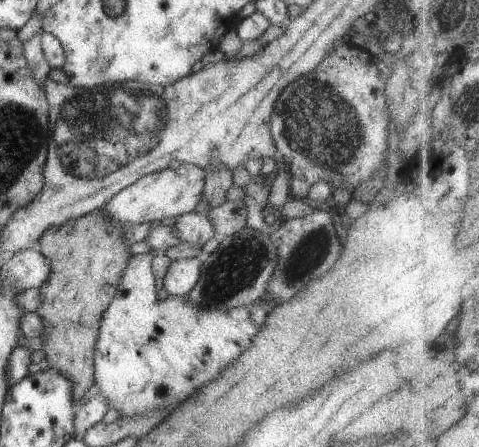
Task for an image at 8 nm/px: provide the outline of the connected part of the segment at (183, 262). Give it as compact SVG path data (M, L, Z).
M200 256L172 260L162 278L162 287L169 295L187 296L195 288L201 265Z

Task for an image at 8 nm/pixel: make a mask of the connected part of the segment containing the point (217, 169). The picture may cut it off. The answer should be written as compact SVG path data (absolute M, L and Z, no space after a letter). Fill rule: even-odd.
M213 162L204 170L202 198L207 201L208 210L225 201L225 193L231 188L231 170L223 163Z

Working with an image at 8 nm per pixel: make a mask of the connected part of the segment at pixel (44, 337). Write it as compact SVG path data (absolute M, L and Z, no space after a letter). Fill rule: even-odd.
M104 207L92 210L83 216L66 220L56 227L46 228L38 238L41 254L49 263L47 280L39 287L42 298L41 305L35 312L43 319L43 330L39 338L43 341L40 351L49 369L60 372L72 384L72 399L78 401L93 386L93 351L98 335L99 321L102 312L113 298L118 280L124 271L129 246L123 239L126 227L119 223L110 223L104 219Z

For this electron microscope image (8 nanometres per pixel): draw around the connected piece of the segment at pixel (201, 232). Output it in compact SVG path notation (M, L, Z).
M191 211L177 216L175 222L174 233L178 239L193 245L203 245L214 235L213 225L210 223L209 217L201 213Z

